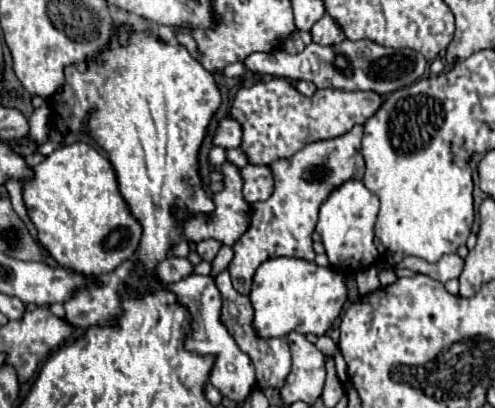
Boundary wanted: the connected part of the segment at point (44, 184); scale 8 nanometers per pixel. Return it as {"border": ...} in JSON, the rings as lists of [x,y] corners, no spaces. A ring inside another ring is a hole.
{"border":[[[72,143],[58,147],[40,165],[32,169],[34,177],[22,183],[22,197],[28,217],[38,231],[40,245],[64,267],[84,275],[100,275],[114,271],[122,261],[130,259],[140,241],[140,225],[130,215],[116,183],[110,161],[88,143]]]}

